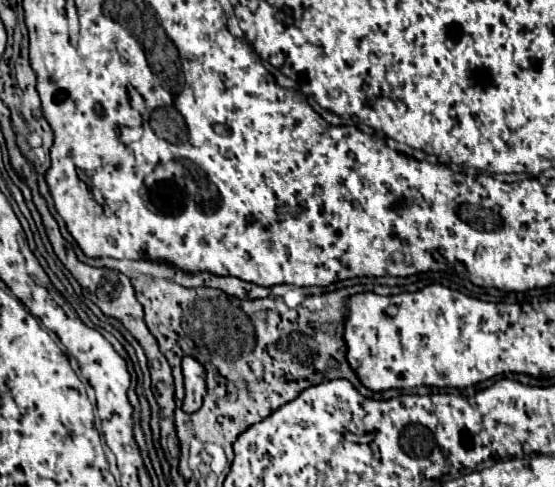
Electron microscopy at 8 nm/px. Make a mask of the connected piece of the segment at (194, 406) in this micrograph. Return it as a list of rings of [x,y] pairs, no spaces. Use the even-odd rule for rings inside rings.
[[[183,357],[181,373],[185,385],[185,399],[181,409],[185,413],[195,413],[201,407],[205,395],[205,369],[201,369],[201,363],[193,361],[193,357]]]

